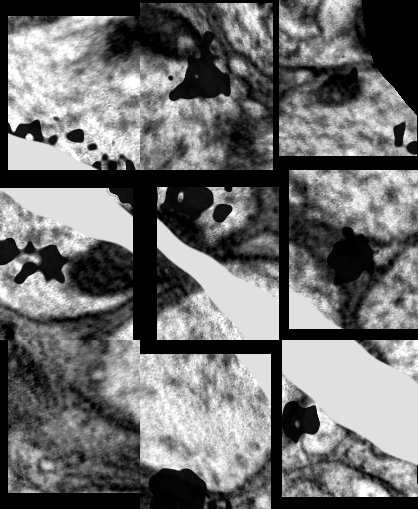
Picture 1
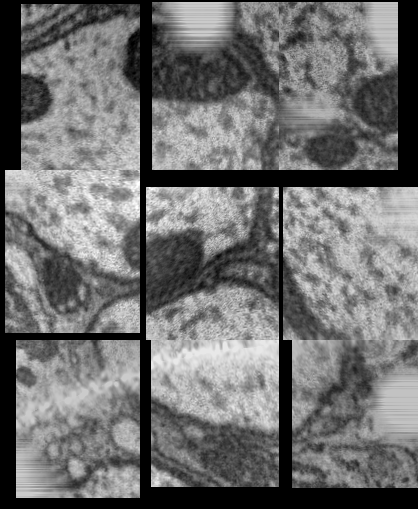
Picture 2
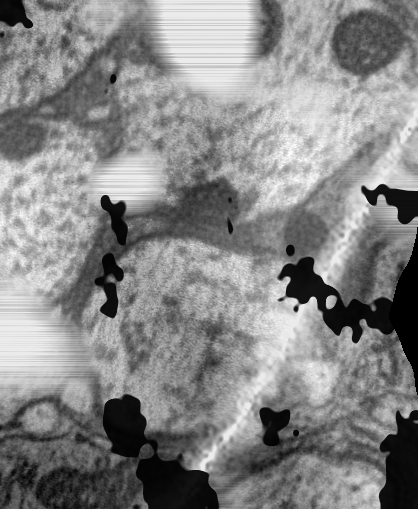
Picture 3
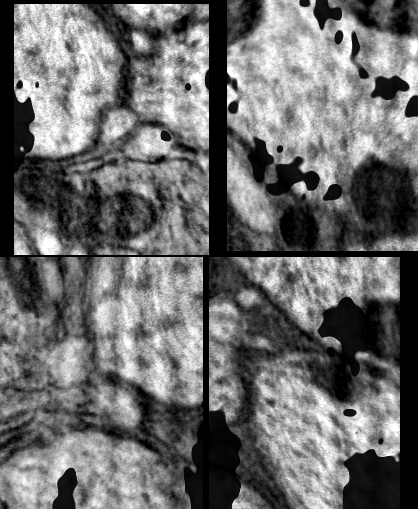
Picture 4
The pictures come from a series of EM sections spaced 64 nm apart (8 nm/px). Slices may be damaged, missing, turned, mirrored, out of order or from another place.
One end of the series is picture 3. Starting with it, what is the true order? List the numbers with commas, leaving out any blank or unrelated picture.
3, 4, 2, 1

